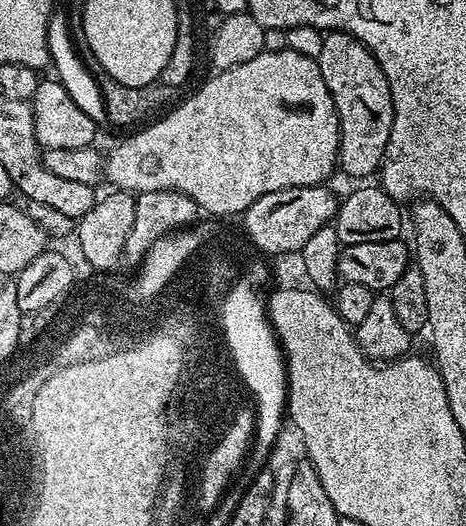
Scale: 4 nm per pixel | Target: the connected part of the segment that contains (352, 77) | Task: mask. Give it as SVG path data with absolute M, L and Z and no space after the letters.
M328 31L324 33L322 39L322 55L316 58L322 79L326 79L326 87L330 91L330 95L334 99L334 107L338 111L338 123L340 124L340 155L338 158L339 172L344 172L348 177L364 177L360 179L368 179L368 177L377 172L384 163L384 152L386 151L386 143L390 143L390 127L394 127L394 103L390 95L390 83L386 79L386 75L382 71L382 67L378 63L378 59L374 59L374 55L365 47L358 39L354 39L349 33L343 31Z

